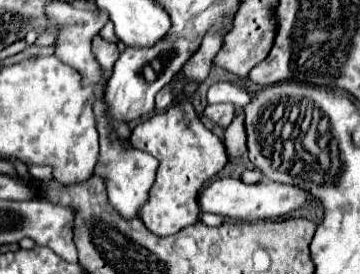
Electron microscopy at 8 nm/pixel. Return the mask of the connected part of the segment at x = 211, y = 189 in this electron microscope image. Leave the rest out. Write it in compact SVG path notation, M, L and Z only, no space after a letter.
M219 178L213 180L203 188L201 194L201 208L203 212L211 214L221 214L227 218L239 218L243 222L261 222L261 220L271 220L285 216L293 210L305 208L305 204L313 202L313 196L297 186L289 184L277 184L277 182L259 182L259 184L245 184L241 180L233 178Z

